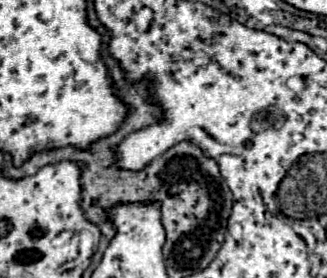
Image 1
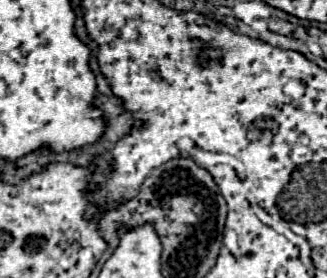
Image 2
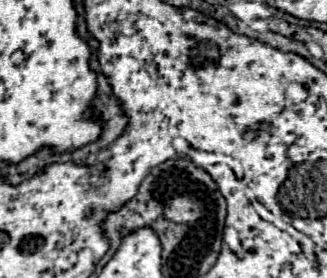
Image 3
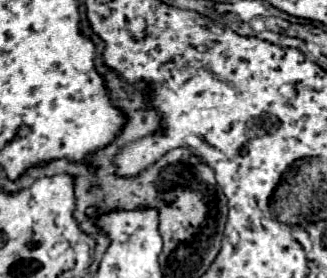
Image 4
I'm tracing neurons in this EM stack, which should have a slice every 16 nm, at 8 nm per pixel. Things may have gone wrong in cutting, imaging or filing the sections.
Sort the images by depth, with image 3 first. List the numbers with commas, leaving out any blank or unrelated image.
3, 2, 1, 4

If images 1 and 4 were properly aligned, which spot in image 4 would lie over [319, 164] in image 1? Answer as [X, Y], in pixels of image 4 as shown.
[314, 170]

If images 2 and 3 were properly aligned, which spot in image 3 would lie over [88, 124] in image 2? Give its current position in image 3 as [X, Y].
[88, 125]

